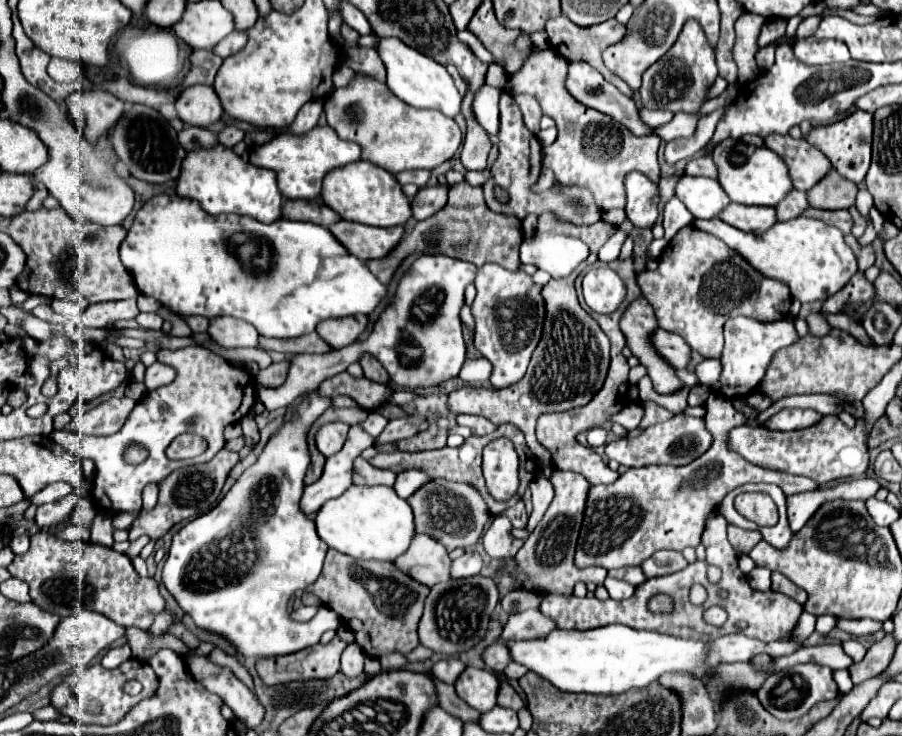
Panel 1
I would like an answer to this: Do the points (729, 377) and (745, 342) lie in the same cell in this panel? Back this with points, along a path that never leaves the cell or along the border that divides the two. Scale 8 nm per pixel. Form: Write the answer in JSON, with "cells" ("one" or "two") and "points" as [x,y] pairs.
{"cells":"one","points":[[730,377],[747,358]]}

